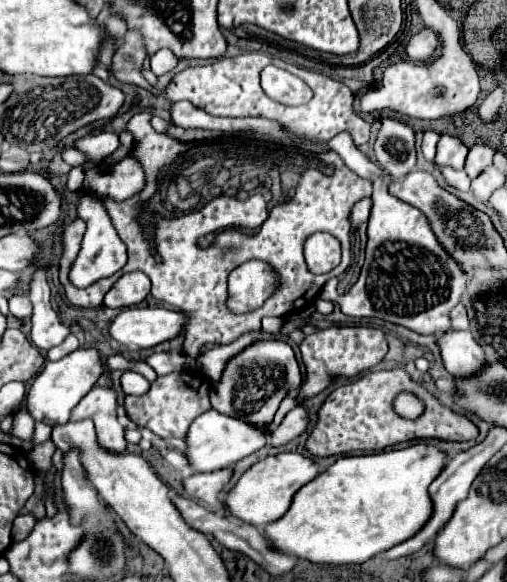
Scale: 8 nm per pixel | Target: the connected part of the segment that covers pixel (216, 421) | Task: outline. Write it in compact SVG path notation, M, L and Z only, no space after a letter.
M214 409L200 415L188 429L186 435L186 459L194 471L218 471L230 467L232 463L240 461L242 457L258 451L268 443L270 433L262 433L244 421L236 421L232 417L224 417Z

